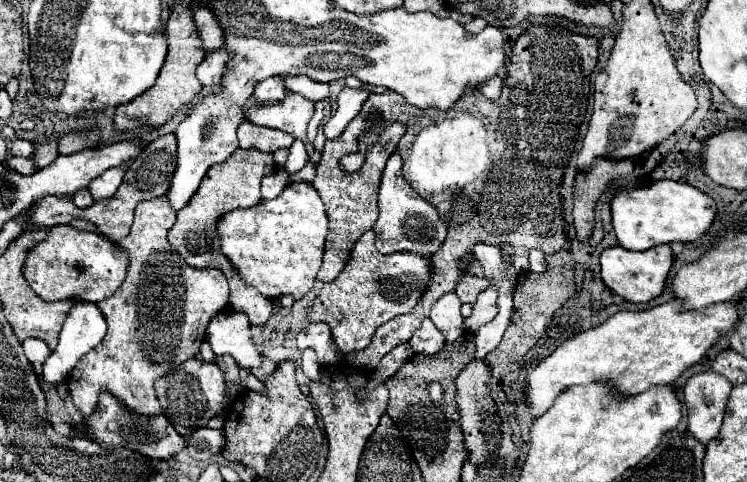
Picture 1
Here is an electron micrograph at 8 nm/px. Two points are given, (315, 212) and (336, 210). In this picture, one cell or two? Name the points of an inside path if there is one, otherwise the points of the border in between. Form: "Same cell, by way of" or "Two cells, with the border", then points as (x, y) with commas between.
Two cells, with the border (312, 183), (315, 191), (317, 191), (322, 202), (325, 204), (328, 217), (328, 233), (324, 246), (324, 257), (316, 279)

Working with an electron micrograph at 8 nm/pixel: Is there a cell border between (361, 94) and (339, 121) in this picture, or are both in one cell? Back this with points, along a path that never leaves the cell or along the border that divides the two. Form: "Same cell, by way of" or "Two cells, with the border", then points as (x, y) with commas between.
Same cell, by way of (348, 108)

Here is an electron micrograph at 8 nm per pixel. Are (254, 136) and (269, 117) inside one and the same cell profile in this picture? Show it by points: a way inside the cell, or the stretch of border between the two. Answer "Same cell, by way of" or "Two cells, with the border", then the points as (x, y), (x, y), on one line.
Two cells, with the border (244, 122), (271, 129), (280, 129), (296, 138)

